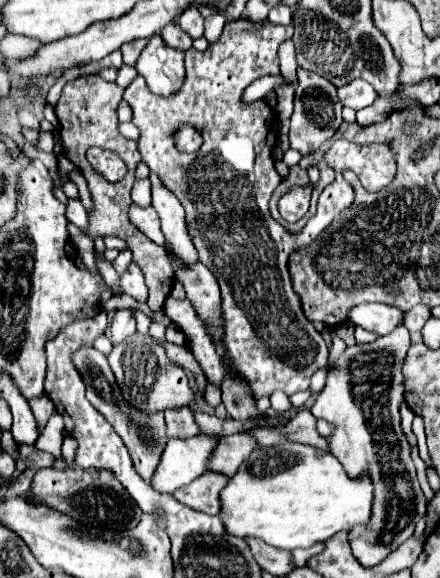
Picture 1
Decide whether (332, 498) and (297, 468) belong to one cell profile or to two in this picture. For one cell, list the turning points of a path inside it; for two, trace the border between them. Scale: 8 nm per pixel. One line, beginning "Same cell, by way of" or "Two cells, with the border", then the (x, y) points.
Same cell, by way of (317, 482)

